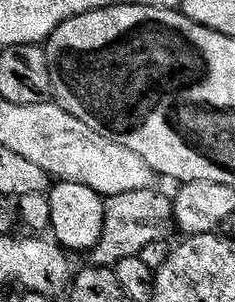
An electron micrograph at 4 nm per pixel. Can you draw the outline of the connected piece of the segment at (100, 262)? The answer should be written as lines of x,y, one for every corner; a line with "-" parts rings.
154,188
123,192
105,198
105,227
99,244
95,244
91,252
92,265
116,268
119,260
136,258
143,252
143,248
147,248
147,244
155,244
166,237
169,226
171,230
174,225
173,204
168,197
164,198
159,190

